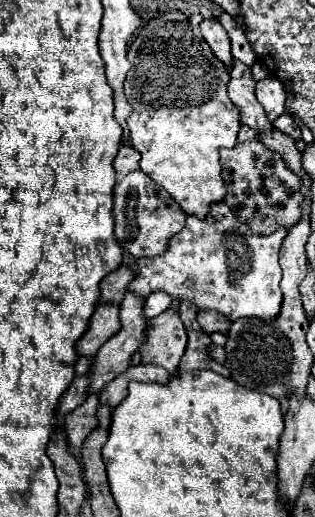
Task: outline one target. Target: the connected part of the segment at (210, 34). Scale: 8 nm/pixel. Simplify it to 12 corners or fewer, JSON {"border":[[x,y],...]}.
{"border":[[203,19],[205,41],[215,57],[231,65],[231,45],[221,23]]}

